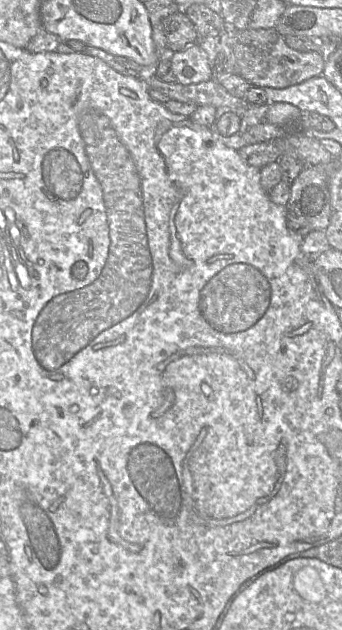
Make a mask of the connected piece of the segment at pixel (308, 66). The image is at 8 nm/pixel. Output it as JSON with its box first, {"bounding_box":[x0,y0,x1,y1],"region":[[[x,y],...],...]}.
{"bounding_box":[229,28,324,89],"region":[[[229,28],[229,45],[235,56],[235,74],[240,75],[252,86],[283,89],[323,73],[324,61],[319,52],[301,52],[290,48],[284,41],[284,36],[275,28]]]}

